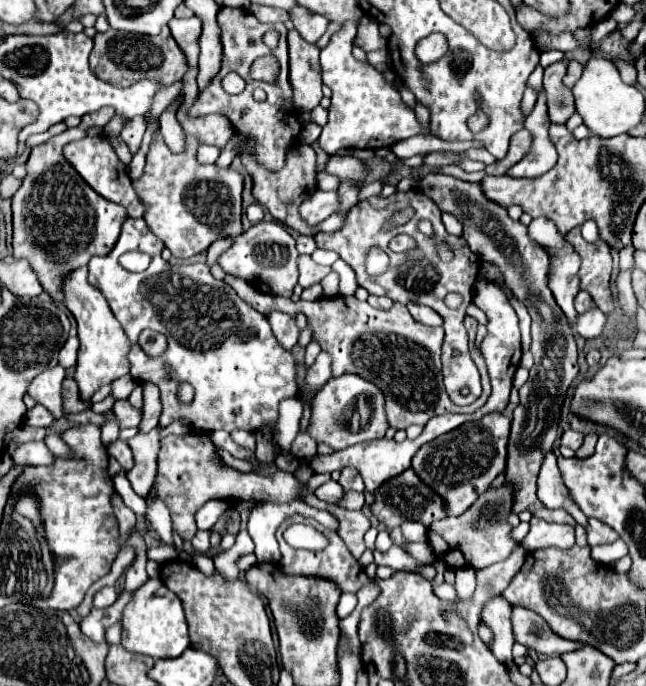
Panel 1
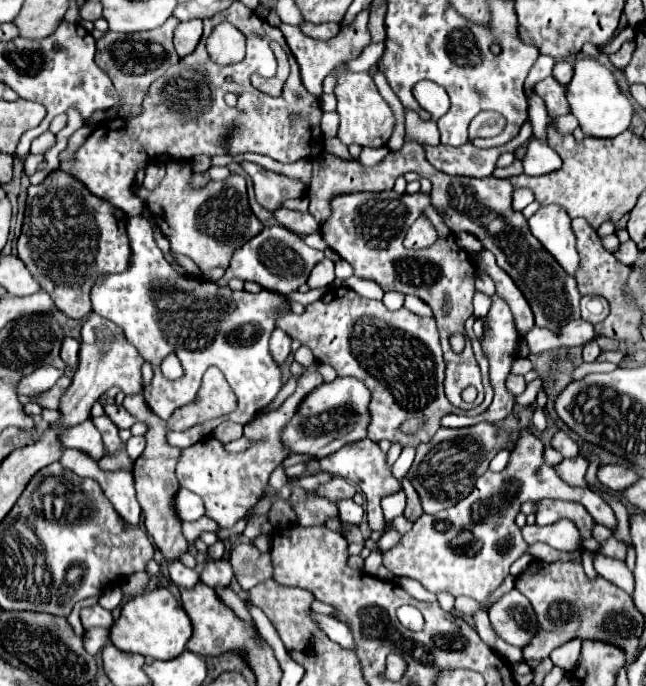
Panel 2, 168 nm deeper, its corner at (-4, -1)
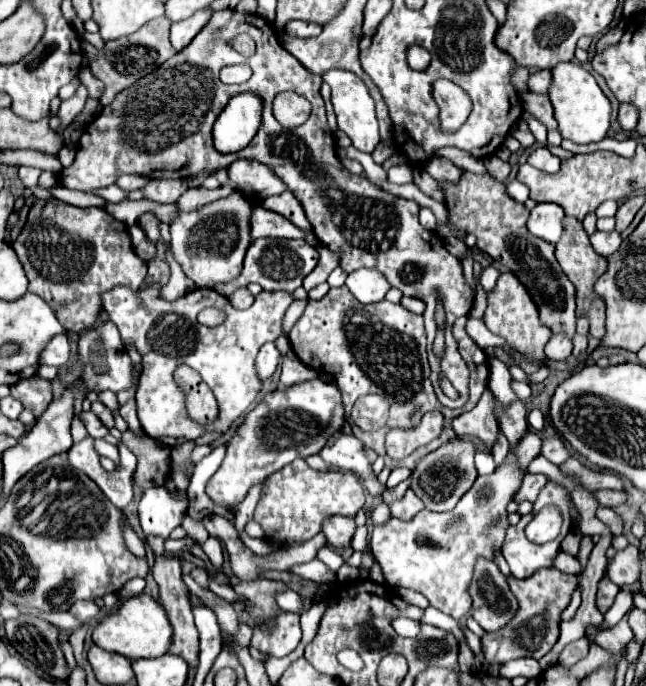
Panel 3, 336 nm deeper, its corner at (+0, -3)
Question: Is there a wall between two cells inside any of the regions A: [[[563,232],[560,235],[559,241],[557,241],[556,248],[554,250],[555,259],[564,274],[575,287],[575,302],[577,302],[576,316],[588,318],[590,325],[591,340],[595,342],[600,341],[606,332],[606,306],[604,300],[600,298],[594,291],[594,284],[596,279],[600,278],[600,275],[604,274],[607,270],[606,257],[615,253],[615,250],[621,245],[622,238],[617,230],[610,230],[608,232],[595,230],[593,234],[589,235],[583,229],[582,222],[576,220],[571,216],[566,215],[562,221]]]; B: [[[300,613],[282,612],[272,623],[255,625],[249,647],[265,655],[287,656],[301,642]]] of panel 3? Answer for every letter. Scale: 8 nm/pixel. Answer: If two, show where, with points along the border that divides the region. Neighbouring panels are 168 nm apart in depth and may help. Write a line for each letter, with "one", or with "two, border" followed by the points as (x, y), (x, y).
A: two, border (589, 236), (588, 239), (592, 247), (605, 257)
B: one

